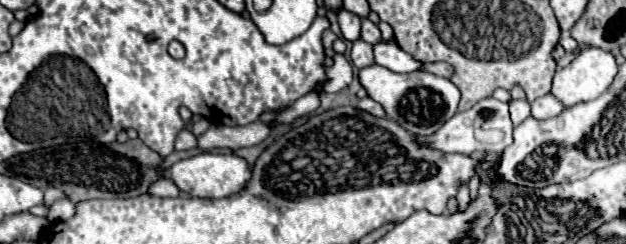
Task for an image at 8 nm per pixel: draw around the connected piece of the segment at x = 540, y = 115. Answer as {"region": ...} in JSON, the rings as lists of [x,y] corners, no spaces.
{"region":[[[543,95],[531,103],[531,115],[535,119],[549,119],[559,115],[563,109],[567,109],[559,99],[553,99],[553,95]]]}

